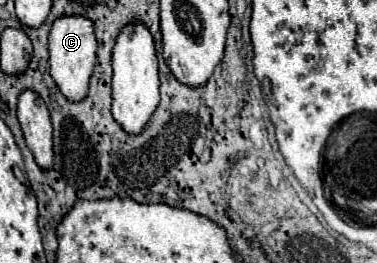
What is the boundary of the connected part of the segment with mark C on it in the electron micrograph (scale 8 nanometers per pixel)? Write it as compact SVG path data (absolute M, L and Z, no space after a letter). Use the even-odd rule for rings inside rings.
M59 16L49 30L49 54L51 54L49 58L51 76L57 82L59 90L71 102L83 100L87 96L89 76L97 60L97 38L93 20L87 16Z

